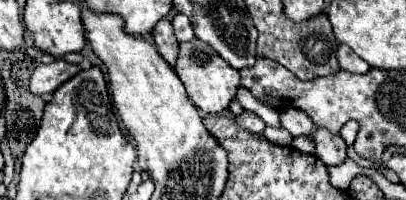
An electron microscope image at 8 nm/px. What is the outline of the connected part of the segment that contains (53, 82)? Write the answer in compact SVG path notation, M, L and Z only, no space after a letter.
M54 59L48 65L38 65L30 77L28 89L32 95L54 93L64 81L74 77L80 71L80 65L70 65L64 59Z

